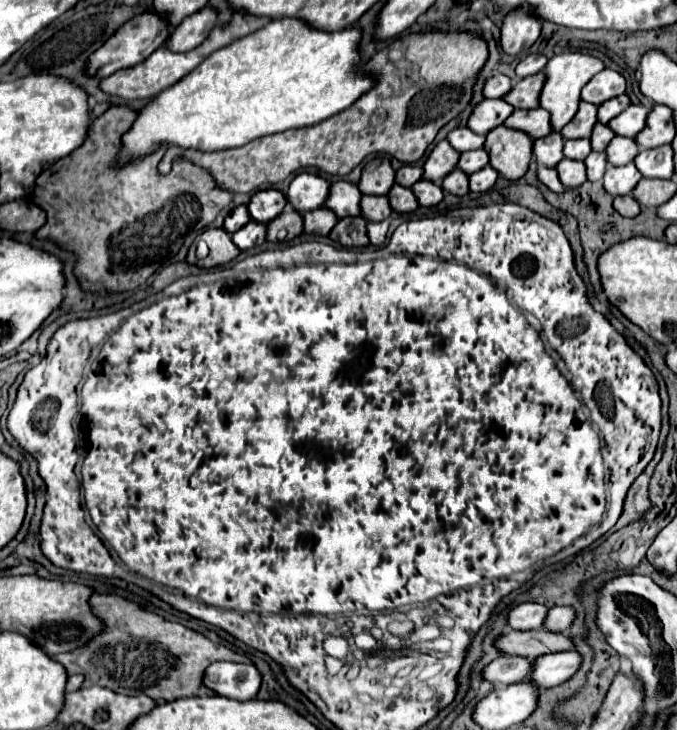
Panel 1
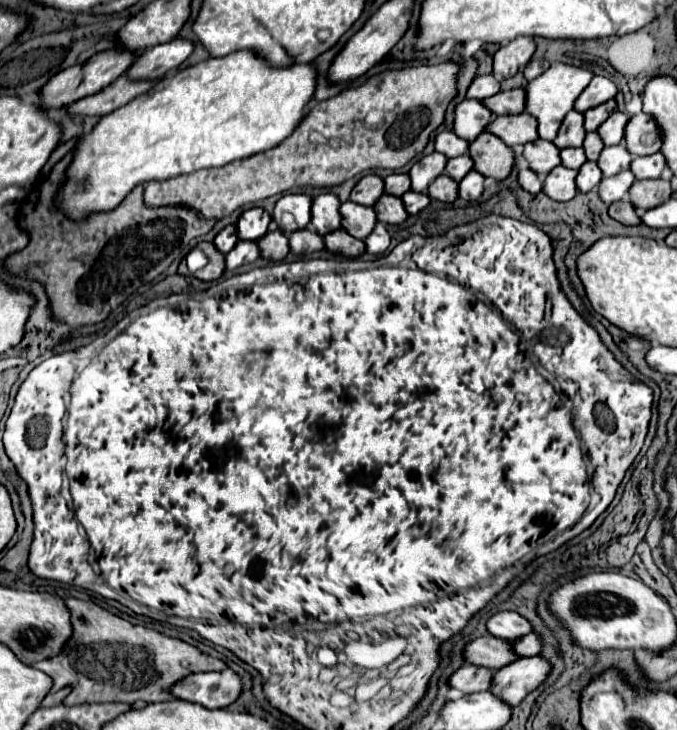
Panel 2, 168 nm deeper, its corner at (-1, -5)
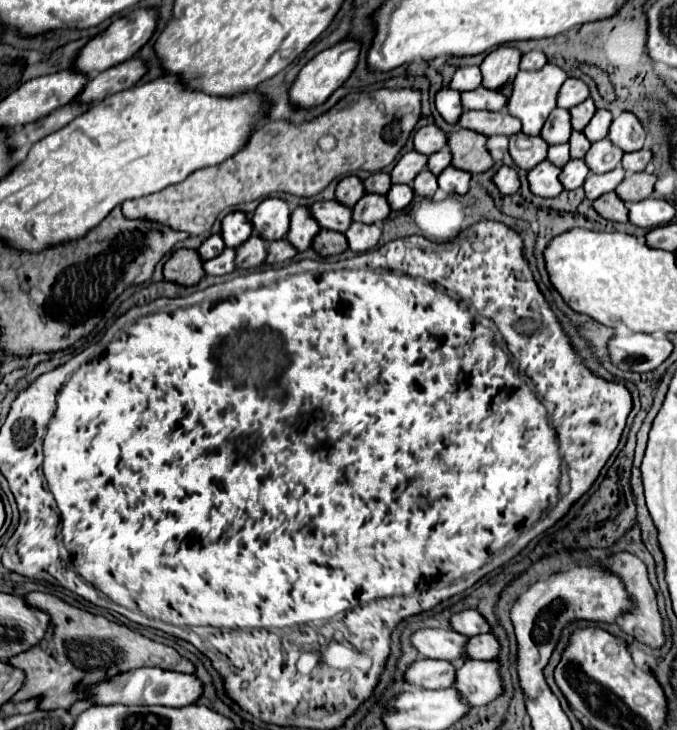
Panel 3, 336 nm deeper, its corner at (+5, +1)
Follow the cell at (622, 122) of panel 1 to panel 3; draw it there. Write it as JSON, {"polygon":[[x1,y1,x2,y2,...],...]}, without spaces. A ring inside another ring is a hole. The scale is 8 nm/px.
{"polygon":[[598,110,594,114,594,118,588,122,588,126,582,130,582,134,590,140,590,142,598,142,602,138,606,138,608,128,612,124,612,114,608,110]]}

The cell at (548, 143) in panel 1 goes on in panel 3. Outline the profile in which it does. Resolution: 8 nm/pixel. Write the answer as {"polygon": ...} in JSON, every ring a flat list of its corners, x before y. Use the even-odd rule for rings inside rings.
{"polygon":[[518,134,510,138,510,156,514,164,522,170,532,170,542,160,546,160,548,144,540,136,524,136,520,134,520,146,518,146]]}

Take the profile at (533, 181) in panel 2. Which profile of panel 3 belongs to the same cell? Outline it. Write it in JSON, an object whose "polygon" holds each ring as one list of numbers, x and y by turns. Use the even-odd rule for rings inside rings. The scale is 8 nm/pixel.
{"polygon":[[502,166,502,168,492,176,492,182,496,184,496,188,498,188,502,194,514,194,514,192,518,192,518,188,520,188,518,174,516,174,516,170,510,168,510,166]]}

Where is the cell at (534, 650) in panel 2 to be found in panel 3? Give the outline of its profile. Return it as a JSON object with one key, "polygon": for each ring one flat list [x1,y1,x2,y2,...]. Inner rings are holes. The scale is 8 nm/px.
{"polygon":[[480,634,468,638,468,660,494,660,498,656,500,644,492,634]]}

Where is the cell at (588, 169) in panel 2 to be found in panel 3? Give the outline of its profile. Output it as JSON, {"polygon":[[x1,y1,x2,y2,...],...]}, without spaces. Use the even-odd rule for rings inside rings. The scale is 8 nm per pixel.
{"polygon":[[570,160,560,172,560,182,566,190,574,190,584,184,586,176,588,176,586,162,584,160]]}

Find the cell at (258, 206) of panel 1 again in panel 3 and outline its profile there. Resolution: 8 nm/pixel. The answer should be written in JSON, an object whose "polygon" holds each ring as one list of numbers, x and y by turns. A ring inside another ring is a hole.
{"polygon":[[230,212,222,218,222,240,226,248,238,248,252,234,252,224,242,212]]}

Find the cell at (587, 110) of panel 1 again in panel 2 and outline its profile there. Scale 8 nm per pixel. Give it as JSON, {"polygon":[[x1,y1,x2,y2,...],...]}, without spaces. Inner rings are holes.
{"polygon":[[570,110,570,114,566,114,562,126,560,126,560,132,554,140,554,144,558,148,568,148,568,146,582,146,584,142,584,114,582,112,576,112,576,110]]}

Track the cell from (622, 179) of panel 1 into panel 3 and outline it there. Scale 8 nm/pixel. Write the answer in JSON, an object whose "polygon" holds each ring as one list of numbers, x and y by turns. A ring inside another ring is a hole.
{"polygon":[[622,166,610,170,608,174,588,174,588,180,582,184,588,200,596,200,606,192,612,192,622,180,624,180,626,172]]}

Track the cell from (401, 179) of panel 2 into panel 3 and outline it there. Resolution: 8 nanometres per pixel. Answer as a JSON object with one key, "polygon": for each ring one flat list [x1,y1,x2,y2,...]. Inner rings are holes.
{"polygon":[[386,172,370,174,362,184,364,184,366,194,386,194,390,188,390,174]]}

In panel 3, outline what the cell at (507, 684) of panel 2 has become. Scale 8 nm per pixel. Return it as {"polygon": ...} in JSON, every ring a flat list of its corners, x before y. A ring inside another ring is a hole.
{"polygon":[[466,660,456,670,456,686,462,700,470,706,482,706,492,702,500,692,500,674,496,660]]}

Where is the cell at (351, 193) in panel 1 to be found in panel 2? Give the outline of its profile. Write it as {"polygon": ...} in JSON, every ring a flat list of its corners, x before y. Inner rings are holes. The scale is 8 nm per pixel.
{"polygon":[[332,192,320,194,312,202,312,228,326,236,338,228,342,228,342,214,338,214,338,206,342,206,340,198]]}

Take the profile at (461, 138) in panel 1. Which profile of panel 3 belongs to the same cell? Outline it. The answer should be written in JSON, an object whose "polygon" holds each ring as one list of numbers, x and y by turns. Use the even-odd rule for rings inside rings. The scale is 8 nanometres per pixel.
{"polygon":[[434,124,424,126,414,134,414,150,420,154,426,154,426,156,442,150,446,146,446,142,448,142,448,136]]}

